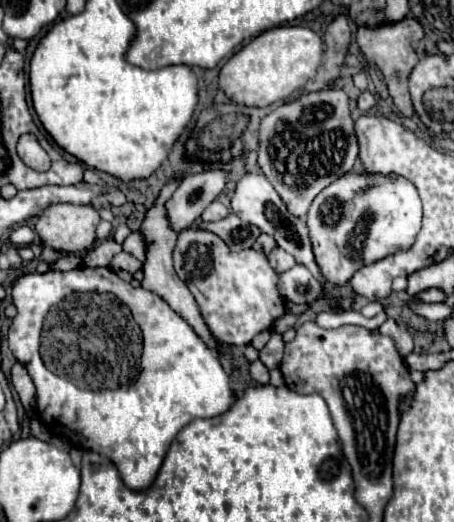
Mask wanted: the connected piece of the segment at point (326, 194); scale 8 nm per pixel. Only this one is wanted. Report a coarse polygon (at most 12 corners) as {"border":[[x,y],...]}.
{"border":[[347,174],[307,226],[323,276],[413,244],[421,200],[401,176]]}

